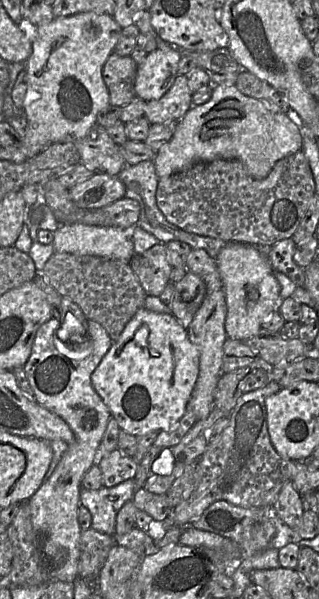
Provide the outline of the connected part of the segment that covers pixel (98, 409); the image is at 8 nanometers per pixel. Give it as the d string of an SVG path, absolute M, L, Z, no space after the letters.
M52 317L39 327L23 369L36 402L61 417L71 428L74 439L68 444L52 475L43 481L27 502L32 525L42 538L42 550L51 565L50 581L74 582L78 577L80 557L78 507L81 481L85 472L95 463L95 453L111 417L108 407L91 384L91 374L113 341L100 323L87 319L87 348L84 351L70 352L56 336L59 326L59 319Z

